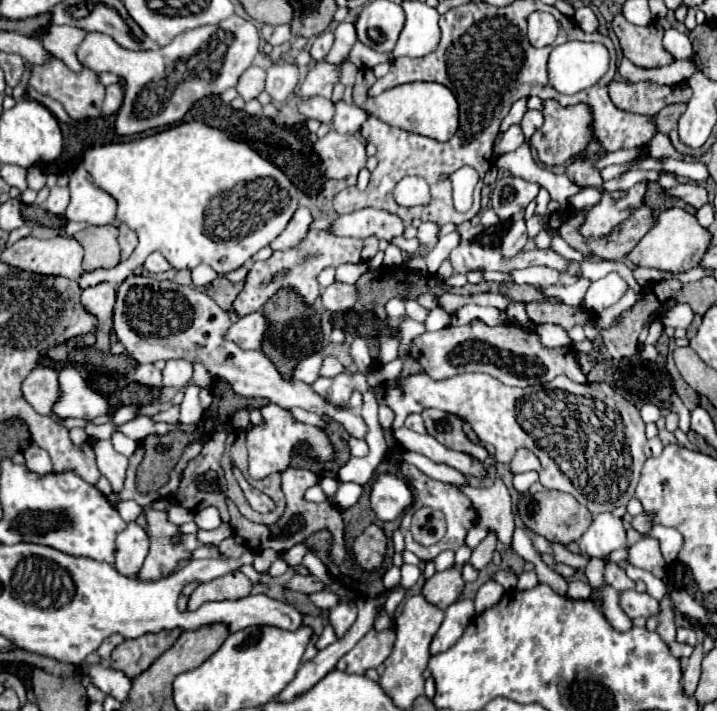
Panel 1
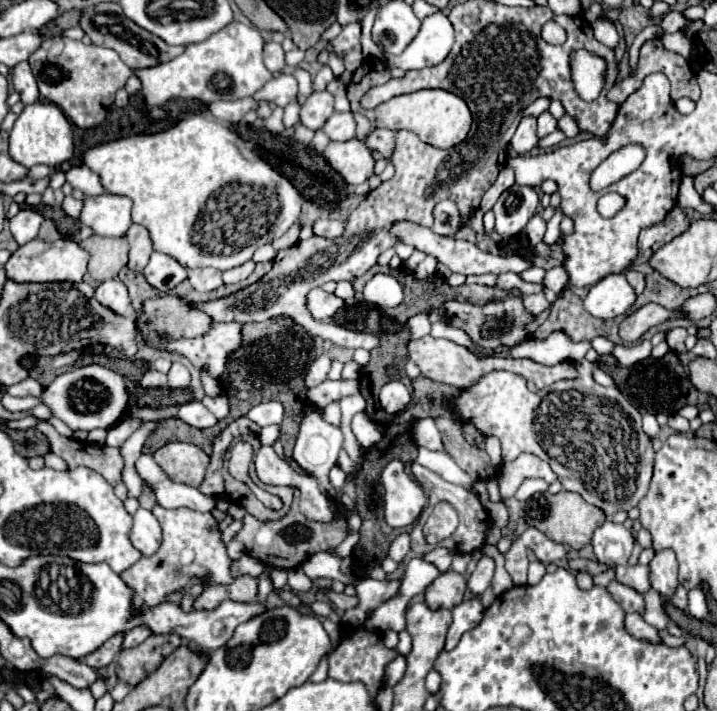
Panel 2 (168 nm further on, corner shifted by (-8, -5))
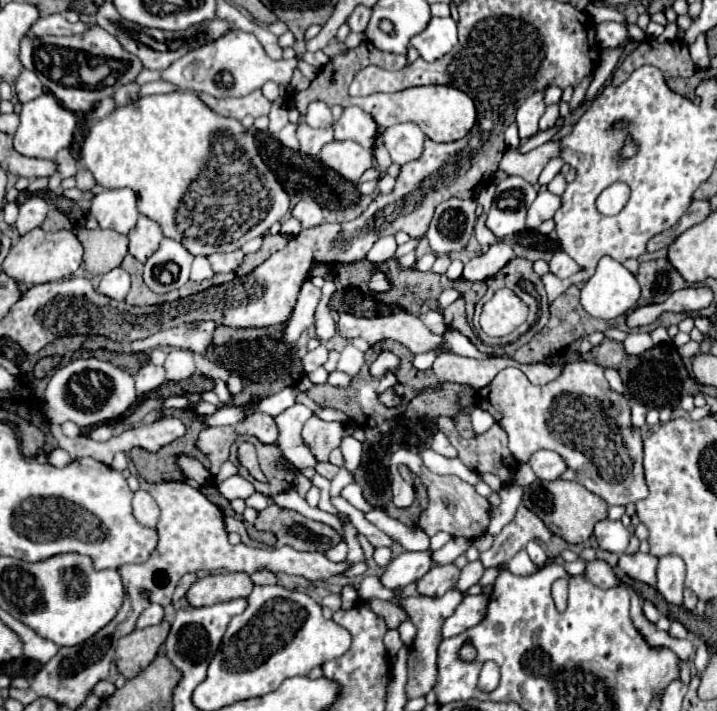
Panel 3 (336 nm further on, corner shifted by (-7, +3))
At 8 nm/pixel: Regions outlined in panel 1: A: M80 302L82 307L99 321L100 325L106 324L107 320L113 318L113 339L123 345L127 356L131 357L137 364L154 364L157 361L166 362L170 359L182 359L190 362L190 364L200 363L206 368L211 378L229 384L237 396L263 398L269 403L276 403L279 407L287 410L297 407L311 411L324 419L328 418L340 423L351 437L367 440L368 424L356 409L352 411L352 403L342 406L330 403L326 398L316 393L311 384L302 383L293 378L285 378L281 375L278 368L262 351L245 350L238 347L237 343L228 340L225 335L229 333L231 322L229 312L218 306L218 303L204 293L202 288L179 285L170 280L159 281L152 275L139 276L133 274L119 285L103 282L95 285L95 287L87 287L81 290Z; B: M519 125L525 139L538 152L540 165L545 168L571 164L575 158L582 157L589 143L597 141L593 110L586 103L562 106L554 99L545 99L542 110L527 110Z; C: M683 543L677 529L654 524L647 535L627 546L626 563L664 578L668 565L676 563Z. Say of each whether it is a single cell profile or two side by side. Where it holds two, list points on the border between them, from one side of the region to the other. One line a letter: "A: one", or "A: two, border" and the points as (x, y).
A: two, border (116, 285), (115, 301), (112, 310), (113, 317)
B: two, border (541, 110), (542, 123), (529, 137), (528, 141)
C: two, border (646, 535), (651, 535), (657, 540), (660, 552), (668, 564)

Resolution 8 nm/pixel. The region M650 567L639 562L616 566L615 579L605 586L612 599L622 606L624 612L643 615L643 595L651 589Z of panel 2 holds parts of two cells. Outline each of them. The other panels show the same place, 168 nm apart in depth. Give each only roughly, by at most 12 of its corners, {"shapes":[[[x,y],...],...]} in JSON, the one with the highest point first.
{"shapes":[[[616,566],[615,579],[644,595],[651,589],[650,567]],[[616,579],[605,588],[624,612],[643,615],[643,595]]]}

